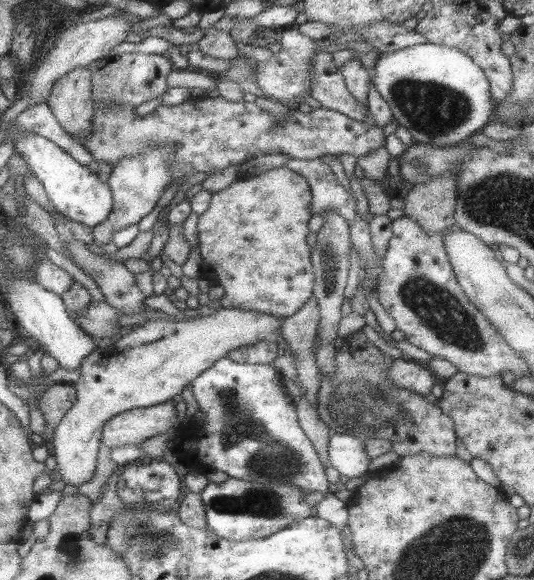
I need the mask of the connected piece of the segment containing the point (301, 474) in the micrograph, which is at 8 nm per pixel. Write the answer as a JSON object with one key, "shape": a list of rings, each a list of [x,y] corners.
{"shape":[[[224,357],[224,359],[220,359],[212,369],[209,369],[207,372],[204,372],[204,375],[200,376],[200,379],[194,381],[192,385],[192,390],[195,392],[195,396],[197,397],[197,401],[200,405],[200,410],[204,415],[206,415],[206,421],[202,426],[198,426],[196,428],[196,434],[200,436],[200,438],[204,438],[206,442],[200,442],[200,440],[194,440],[192,454],[196,454],[196,467],[200,466],[200,468],[209,468],[212,470],[224,472],[228,475],[228,477],[241,479],[244,481],[248,481],[250,483],[260,483],[260,484],[270,484],[271,480],[276,479],[276,481],[280,483],[288,483],[290,485],[294,485],[294,487],[298,487],[298,489],[302,489],[302,491],[306,491],[306,493],[314,493],[321,492],[324,493],[324,499],[322,499],[319,504],[316,506],[316,511],[320,518],[324,520],[329,520],[338,531],[342,531],[345,526],[348,525],[349,522],[349,511],[348,511],[348,503],[338,499],[335,494],[329,493],[329,482],[328,478],[326,478],[325,467],[322,465],[320,458],[318,457],[318,452],[314,449],[314,445],[306,434],[304,430],[300,427],[298,422],[297,410],[294,410],[290,404],[288,404],[288,400],[284,398],[285,394],[282,392],[282,384],[284,378],[280,376],[278,370],[273,365],[260,365],[260,364],[247,364],[247,363],[238,363],[232,360],[229,357]]]}

